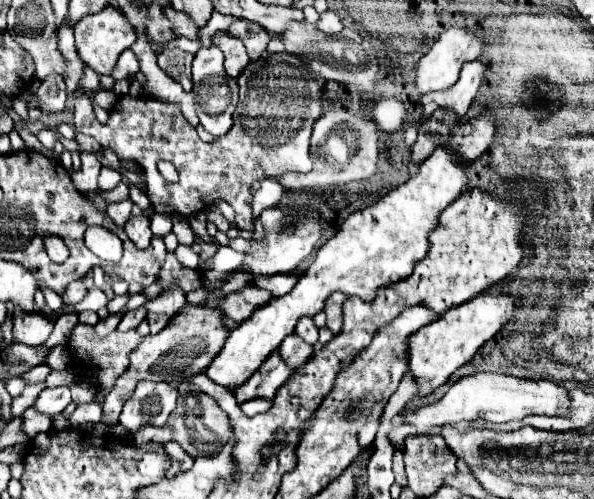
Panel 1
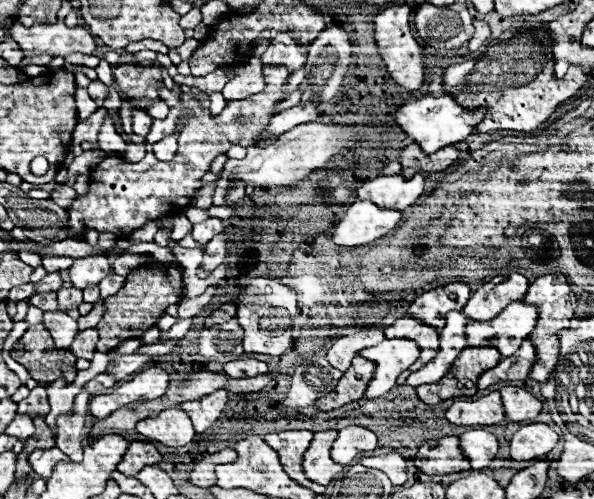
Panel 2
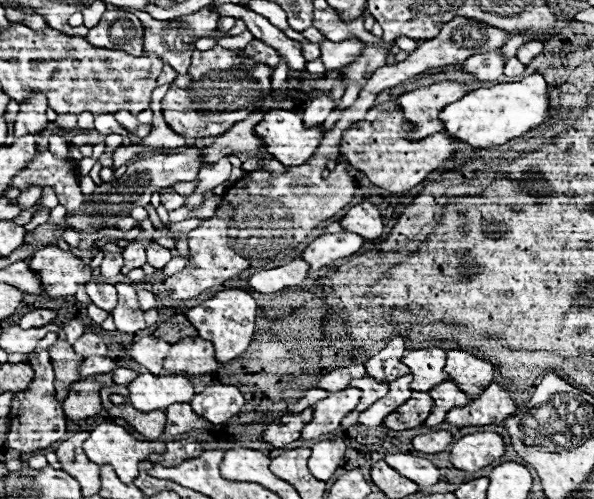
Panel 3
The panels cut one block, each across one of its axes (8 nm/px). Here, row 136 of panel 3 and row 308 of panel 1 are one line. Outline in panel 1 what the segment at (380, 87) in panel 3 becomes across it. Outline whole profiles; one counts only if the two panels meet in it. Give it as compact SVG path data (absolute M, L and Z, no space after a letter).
M334 292L328 300L326 300L326 306L324 306L324 314L326 314L326 326L338 334L340 328L342 328L342 302L346 300L344 294L340 292Z

